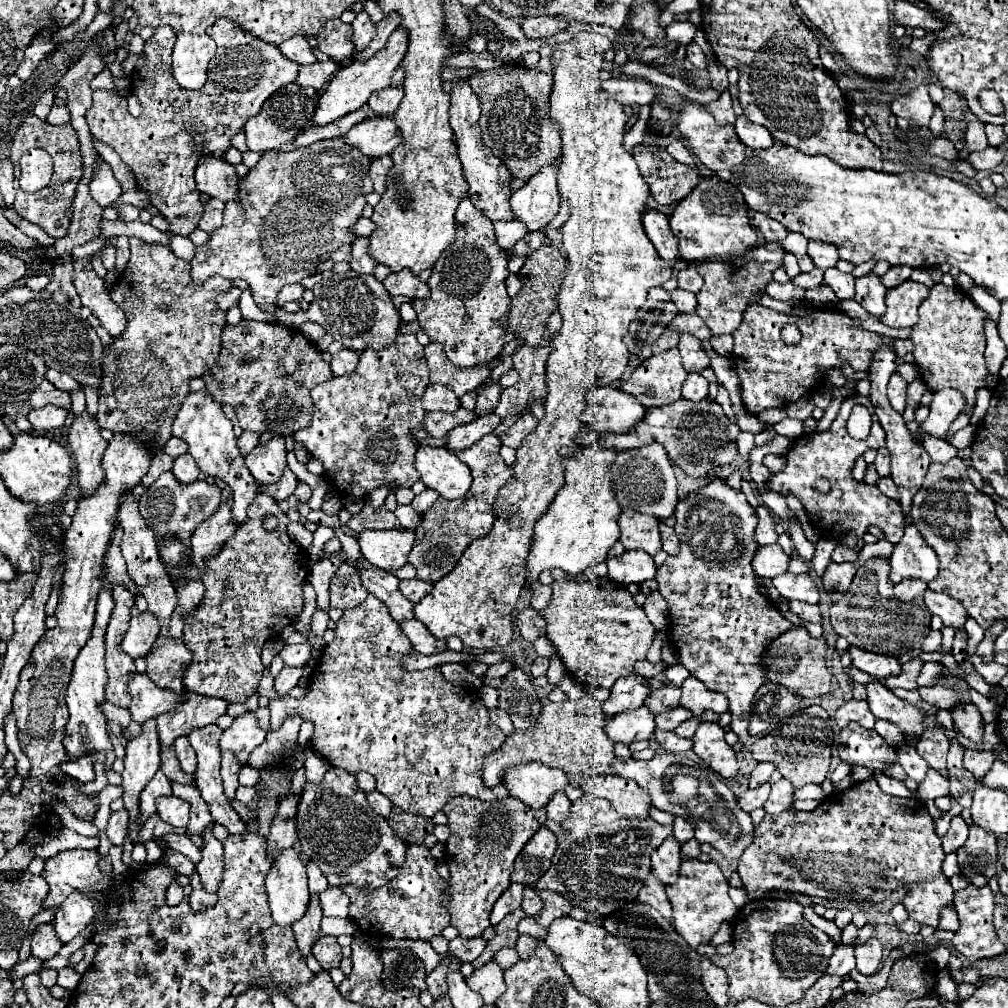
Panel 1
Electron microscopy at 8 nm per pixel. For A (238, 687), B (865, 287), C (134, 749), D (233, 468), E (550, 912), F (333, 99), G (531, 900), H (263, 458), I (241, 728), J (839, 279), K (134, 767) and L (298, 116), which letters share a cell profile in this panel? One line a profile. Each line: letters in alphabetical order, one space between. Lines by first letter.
A
B
C K
D
E
F
G
H
I
J
L

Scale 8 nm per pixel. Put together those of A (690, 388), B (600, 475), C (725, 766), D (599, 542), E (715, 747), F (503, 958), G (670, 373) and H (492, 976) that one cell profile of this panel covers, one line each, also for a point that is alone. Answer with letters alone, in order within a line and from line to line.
A
B D
C E
F
G
H

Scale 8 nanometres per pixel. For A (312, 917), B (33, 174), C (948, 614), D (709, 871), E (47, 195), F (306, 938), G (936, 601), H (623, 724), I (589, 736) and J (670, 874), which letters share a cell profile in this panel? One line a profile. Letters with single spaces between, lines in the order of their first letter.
A F
B
C G
D
E
H
I
J

